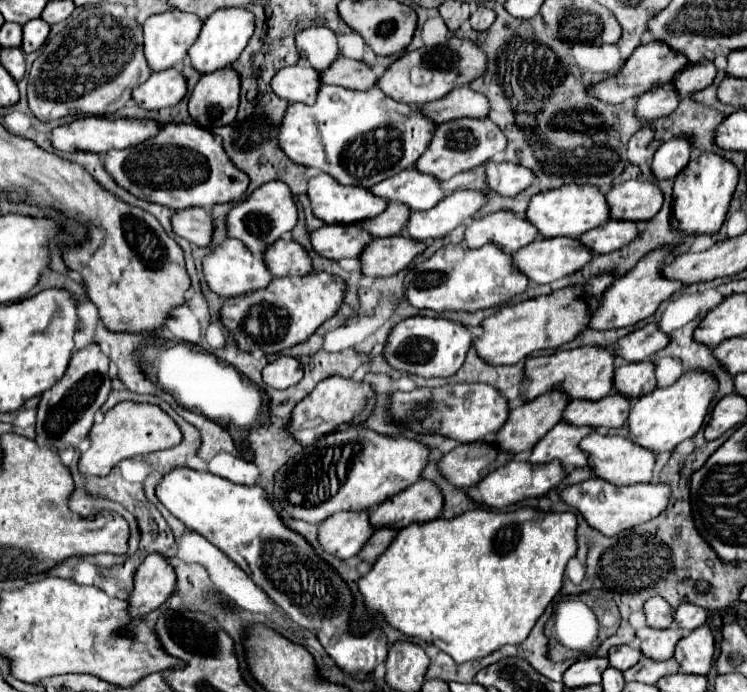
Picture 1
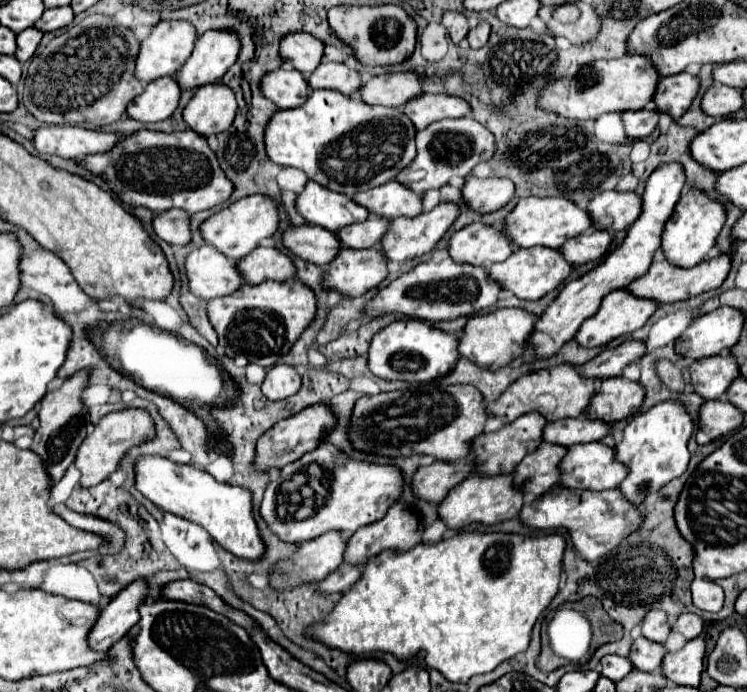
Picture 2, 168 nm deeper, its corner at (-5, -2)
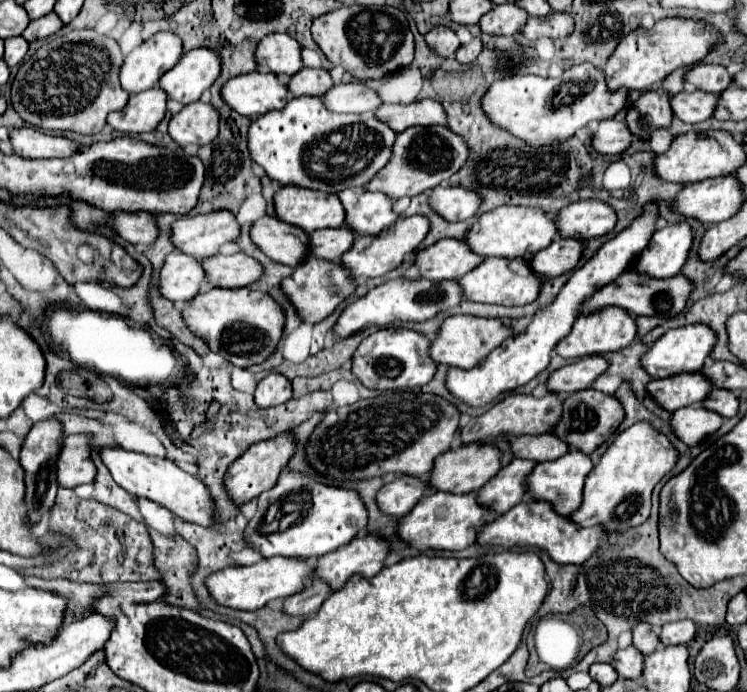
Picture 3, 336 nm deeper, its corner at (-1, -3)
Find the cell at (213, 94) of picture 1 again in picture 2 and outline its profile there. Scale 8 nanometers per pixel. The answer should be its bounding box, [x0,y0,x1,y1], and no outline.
[182,82,234,138]

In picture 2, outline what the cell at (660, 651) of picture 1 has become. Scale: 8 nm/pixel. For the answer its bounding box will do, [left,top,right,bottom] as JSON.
[628,638,666,672]

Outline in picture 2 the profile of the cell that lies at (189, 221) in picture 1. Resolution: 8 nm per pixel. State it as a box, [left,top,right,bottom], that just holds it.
[152,210,190,246]

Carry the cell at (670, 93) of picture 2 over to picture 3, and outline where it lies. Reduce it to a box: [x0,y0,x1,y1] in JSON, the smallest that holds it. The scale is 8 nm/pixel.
[626,89,674,139]

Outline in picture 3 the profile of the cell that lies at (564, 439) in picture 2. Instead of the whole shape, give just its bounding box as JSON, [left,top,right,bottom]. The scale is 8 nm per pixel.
[512,433,572,461]

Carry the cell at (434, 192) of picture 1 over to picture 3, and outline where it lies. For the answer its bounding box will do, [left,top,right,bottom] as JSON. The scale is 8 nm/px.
[338,189,400,235]

